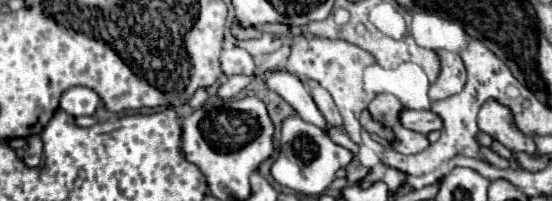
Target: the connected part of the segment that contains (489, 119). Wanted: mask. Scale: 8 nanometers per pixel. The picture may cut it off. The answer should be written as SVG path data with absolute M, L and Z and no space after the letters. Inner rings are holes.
M488 99L478 111L478 129L492 135L500 143L504 143L512 151L524 151L528 155L536 153L536 145L532 137L524 135L514 121L514 113L498 103L496 99Z

